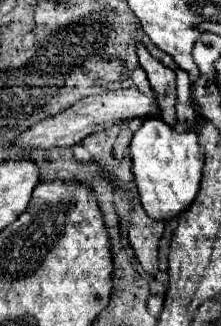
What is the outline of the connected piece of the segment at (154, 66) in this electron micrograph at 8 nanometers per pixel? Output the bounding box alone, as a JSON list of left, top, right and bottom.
[136,43,176,125]

